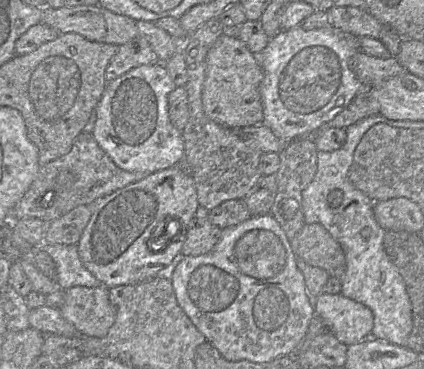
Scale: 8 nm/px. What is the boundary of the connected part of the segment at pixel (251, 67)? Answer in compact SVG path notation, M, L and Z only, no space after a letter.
M220 35L206 55L202 104L206 115L219 125L238 129L263 122L260 85L263 70L259 57L235 37Z

